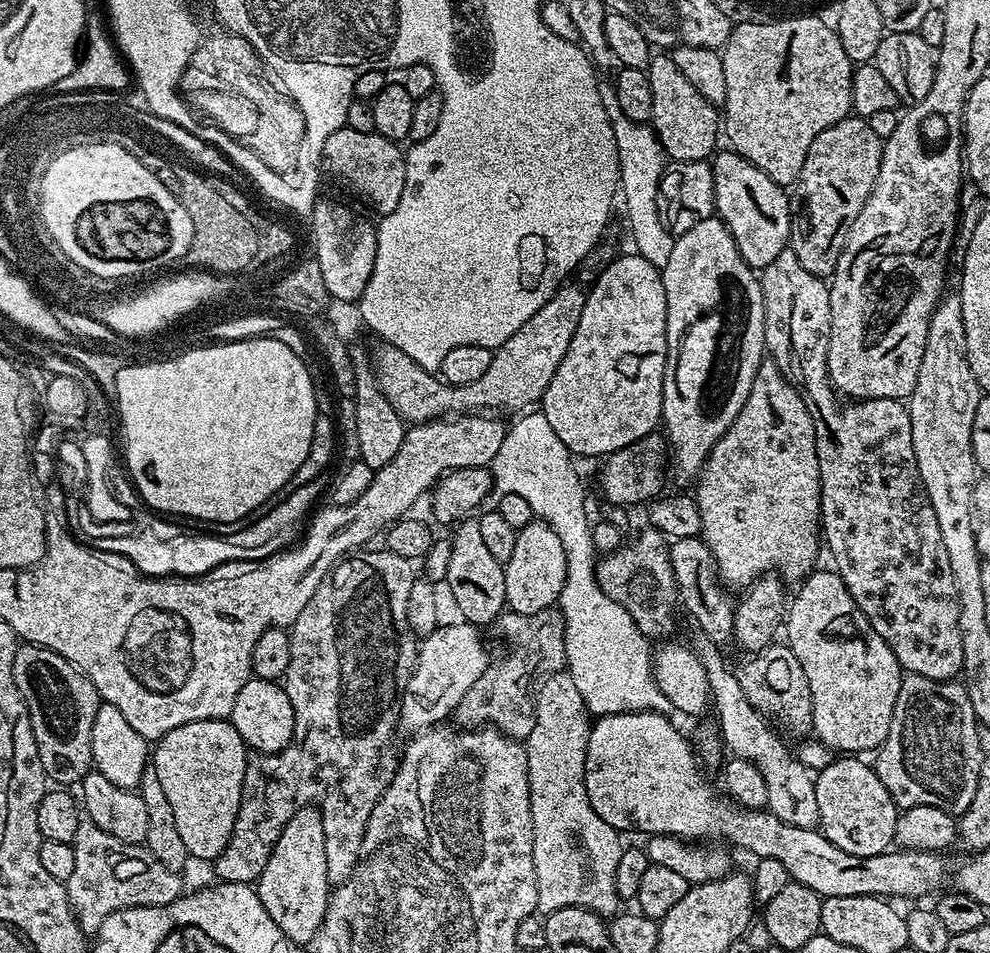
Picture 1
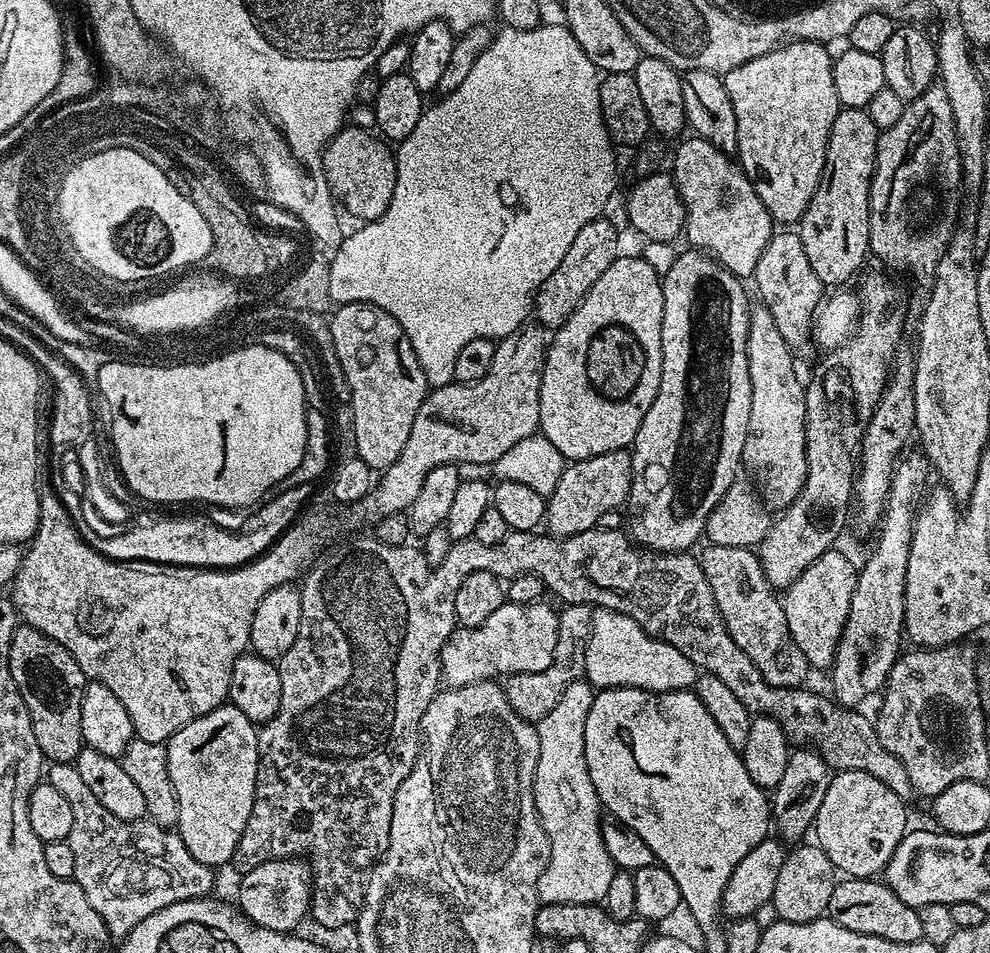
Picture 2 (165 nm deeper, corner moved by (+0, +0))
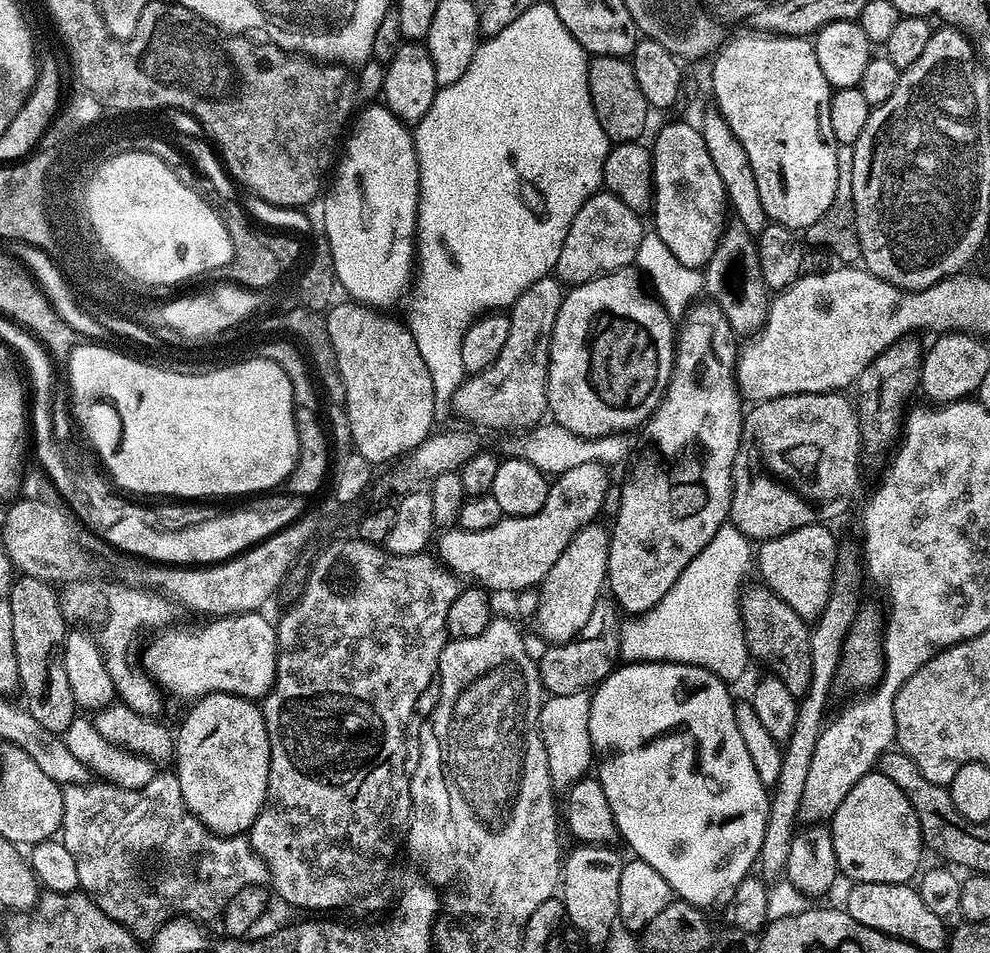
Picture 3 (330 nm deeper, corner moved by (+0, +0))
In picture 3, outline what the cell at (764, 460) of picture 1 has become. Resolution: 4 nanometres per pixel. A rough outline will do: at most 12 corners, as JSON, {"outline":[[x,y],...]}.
{"outline":[[735,222],[702,269],[704,292],[748,338],[770,292],[755,239]]}

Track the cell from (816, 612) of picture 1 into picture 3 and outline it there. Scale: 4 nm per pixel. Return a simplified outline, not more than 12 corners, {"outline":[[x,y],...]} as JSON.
{"outline":[[824,522],[763,541],[759,579],[805,622],[822,614],[838,551]]}

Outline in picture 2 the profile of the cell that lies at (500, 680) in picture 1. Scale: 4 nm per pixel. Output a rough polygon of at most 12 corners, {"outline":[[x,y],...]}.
{"outline":[[591,604],[561,607],[553,663],[503,677],[522,719],[539,722],[584,676]]}

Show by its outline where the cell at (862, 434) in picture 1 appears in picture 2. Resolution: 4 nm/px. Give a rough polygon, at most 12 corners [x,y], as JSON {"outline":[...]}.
{"outline":[[773,231],[755,280],[788,347],[810,344],[826,288],[799,231]]}

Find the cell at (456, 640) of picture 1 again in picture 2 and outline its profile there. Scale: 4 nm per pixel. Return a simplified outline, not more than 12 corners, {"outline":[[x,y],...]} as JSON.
{"outline":[[507,601],[452,633],[441,679],[460,688],[555,660],[559,613]]}

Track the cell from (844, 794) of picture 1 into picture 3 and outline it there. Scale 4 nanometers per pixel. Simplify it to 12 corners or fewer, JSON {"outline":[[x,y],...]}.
{"outline":[[867,772],[830,818],[849,881],[907,884],[926,853],[910,798]]}

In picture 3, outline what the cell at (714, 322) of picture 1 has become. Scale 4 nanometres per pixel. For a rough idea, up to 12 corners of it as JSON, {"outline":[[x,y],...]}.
{"outline":[[717,304],[672,379],[610,528],[629,617],[666,598],[732,510],[745,414]]}

